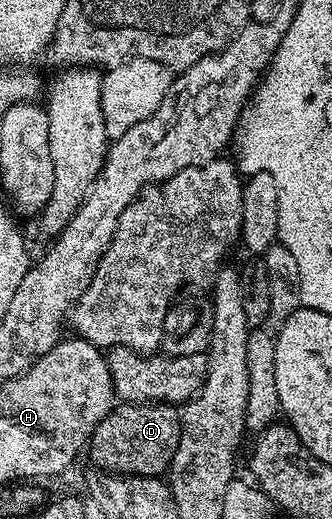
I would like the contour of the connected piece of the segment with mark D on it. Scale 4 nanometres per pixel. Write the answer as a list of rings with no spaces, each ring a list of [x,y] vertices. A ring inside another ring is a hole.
[[[164,402],[121,404],[95,427],[89,437],[87,455],[101,472],[156,478],[168,471],[175,448],[179,448],[180,435],[181,416],[176,405]]]

